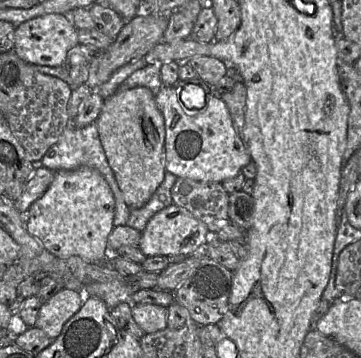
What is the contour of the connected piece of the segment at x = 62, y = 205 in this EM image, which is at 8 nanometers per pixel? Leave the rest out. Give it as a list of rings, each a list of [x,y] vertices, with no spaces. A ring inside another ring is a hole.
[[[84,166],[56,171],[49,188],[23,214],[29,234],[50,253],[62,259],[79,256],[87,262],[103,262],[107,259],[108,236],[114,228],[114,208],[114,196],[105,178],[96,169]]]

